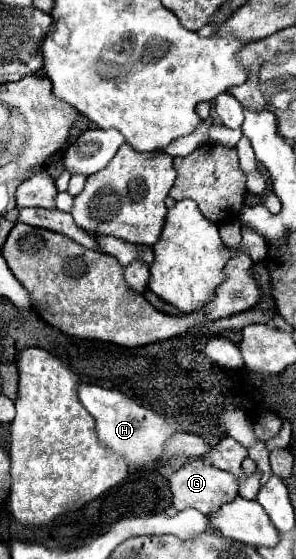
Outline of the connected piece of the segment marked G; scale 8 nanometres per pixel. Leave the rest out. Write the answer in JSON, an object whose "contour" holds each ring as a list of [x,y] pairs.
{"contour":[[[189,459],[189,463],[185,463],[179,471],[175,471],[169,479],[169,487],[173,493],[173,507],[175,509],[199,509],[201,513],[211,513],[217,511],[223,503],[229,503],[237,497],[237,479],[235,475],[221,471],[217,467],[211,465],[211,461],[207,459]]]}

